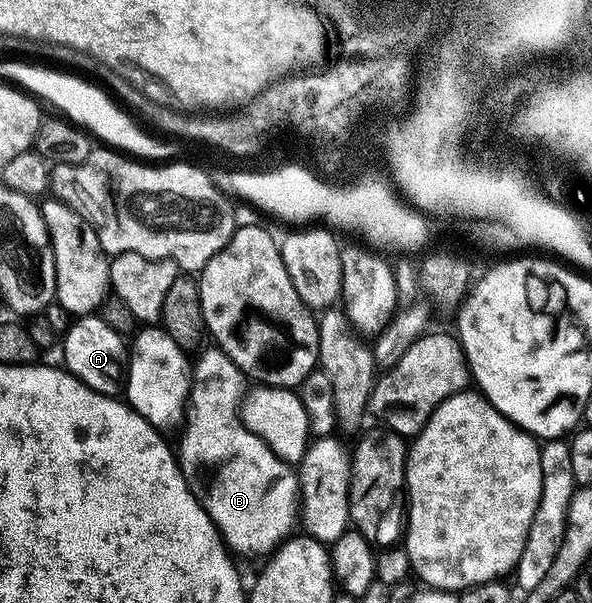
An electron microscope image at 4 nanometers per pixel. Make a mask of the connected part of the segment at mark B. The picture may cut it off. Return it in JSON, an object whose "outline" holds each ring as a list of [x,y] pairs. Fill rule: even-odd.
{"outline":[[[218,346],[210,347],[204,347],[198,353],[199,361],[193,364],[191,392],[187,395],[187,410],[181,425],[183,437],[179,440],[179,448],[177,444],[179,469],[183,471],[189,490],[215,523],[215,529],[228,549],[236,557],[267,558],[296,531],[301,516],[301,480],[292,465],[273,454],[264,440],[244,426],[239,409],[243,407],[243,399],[249,392],[249,381]]]}

